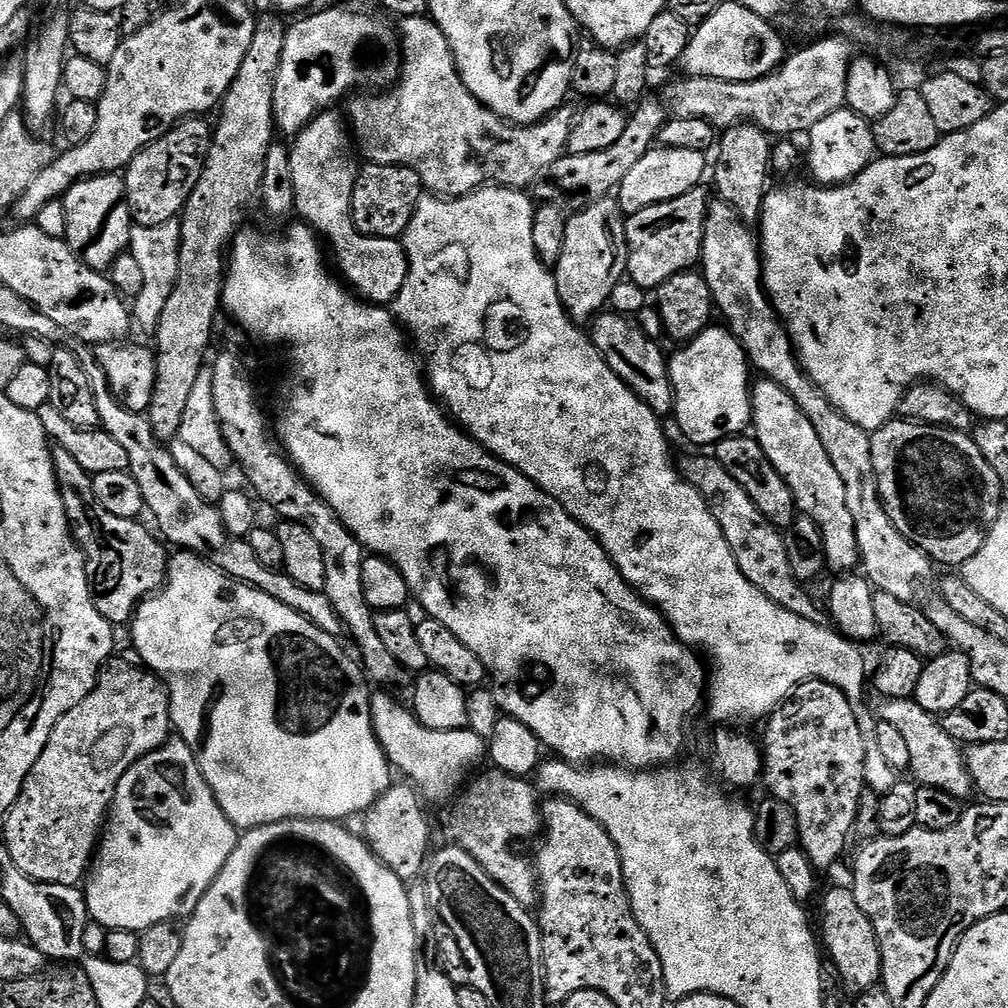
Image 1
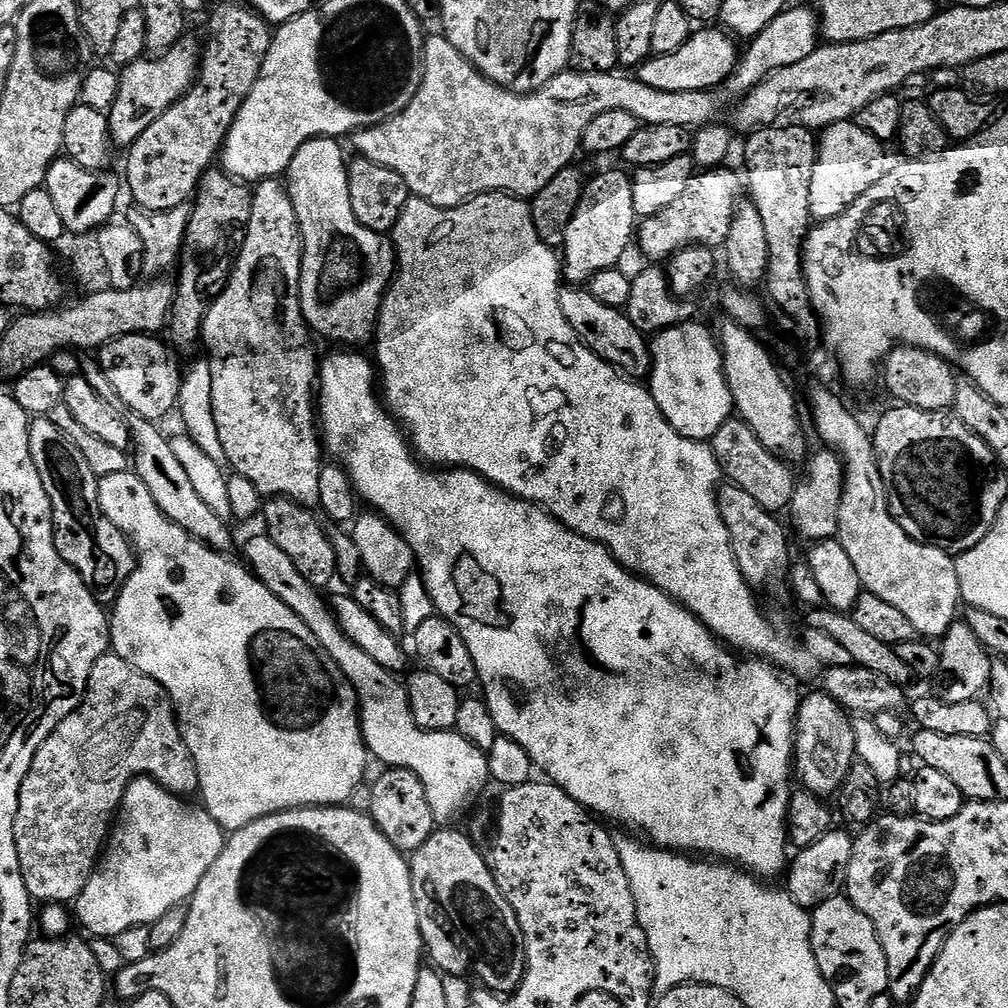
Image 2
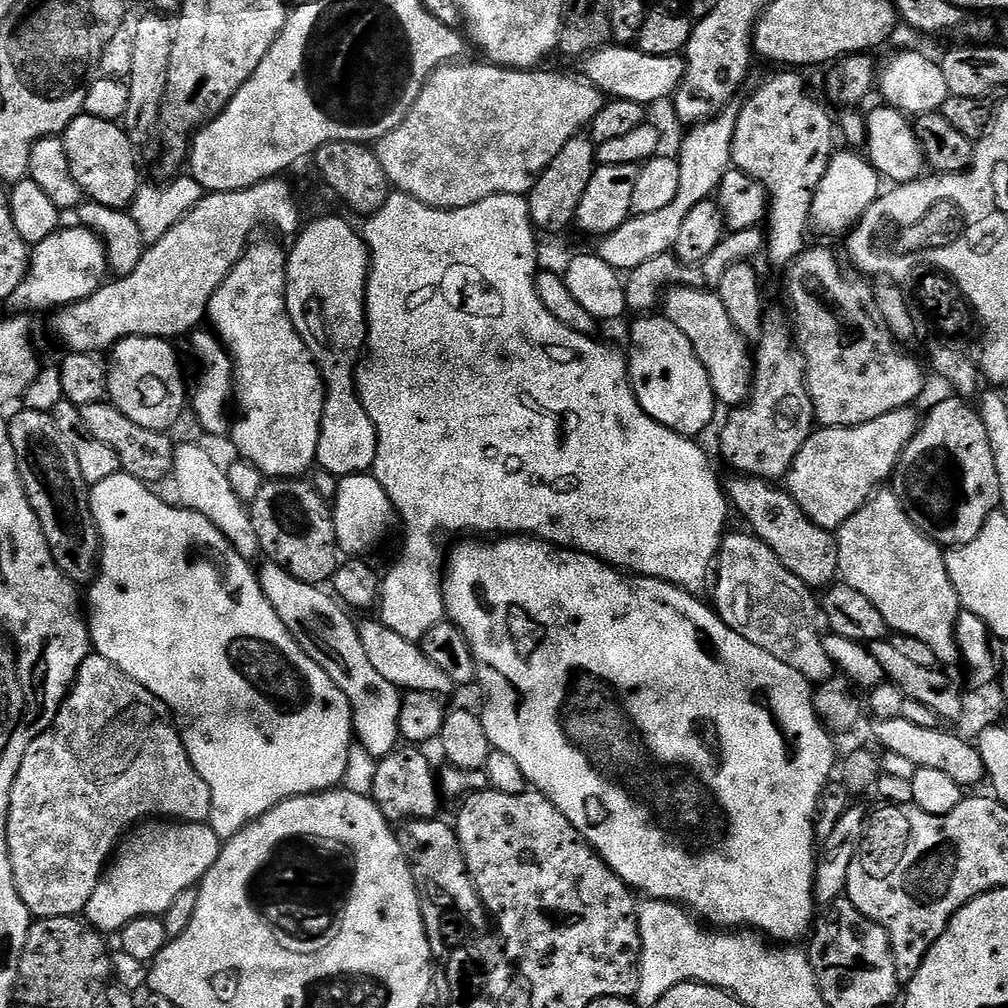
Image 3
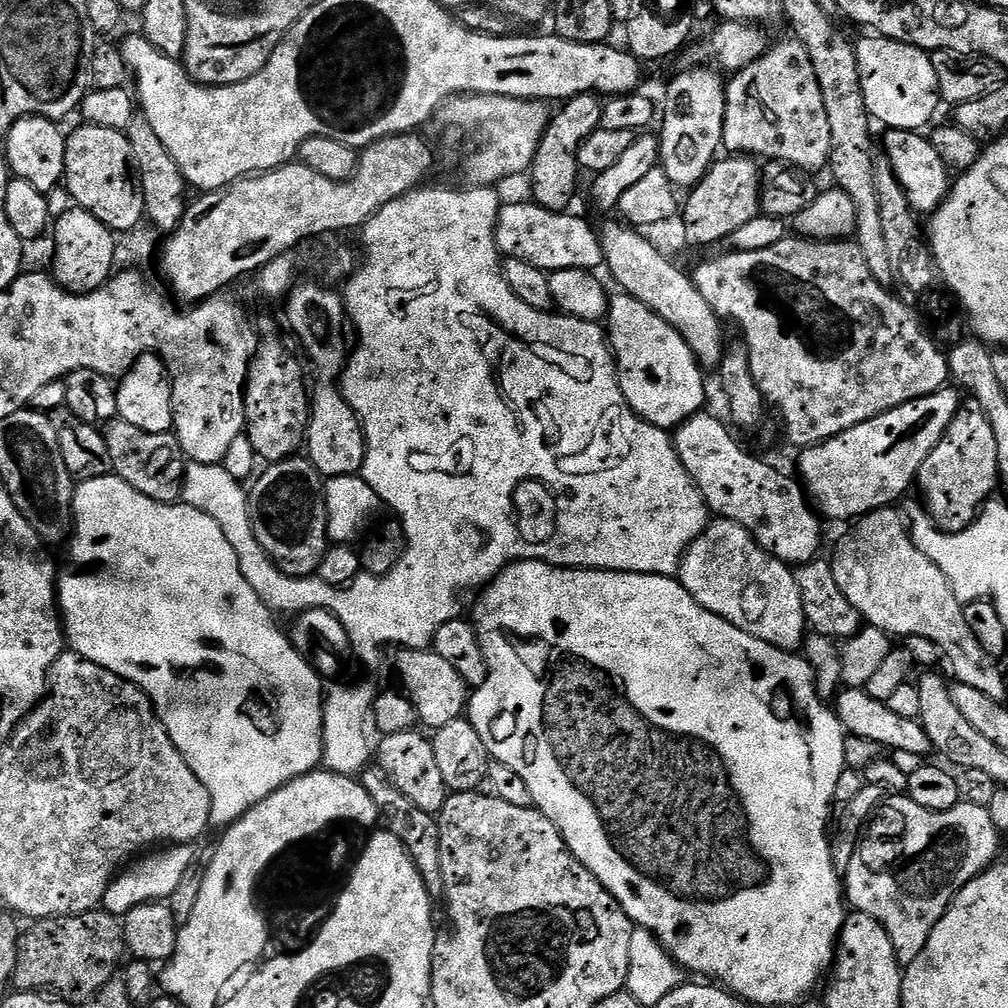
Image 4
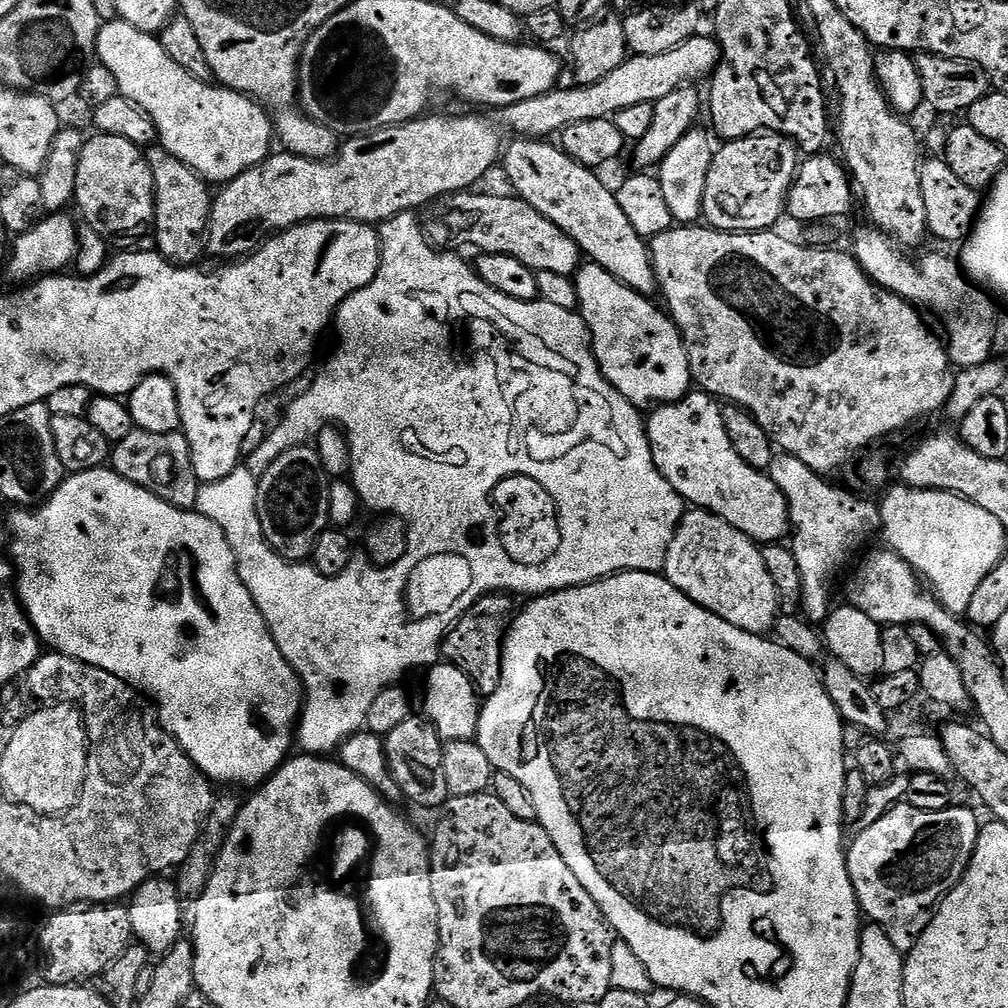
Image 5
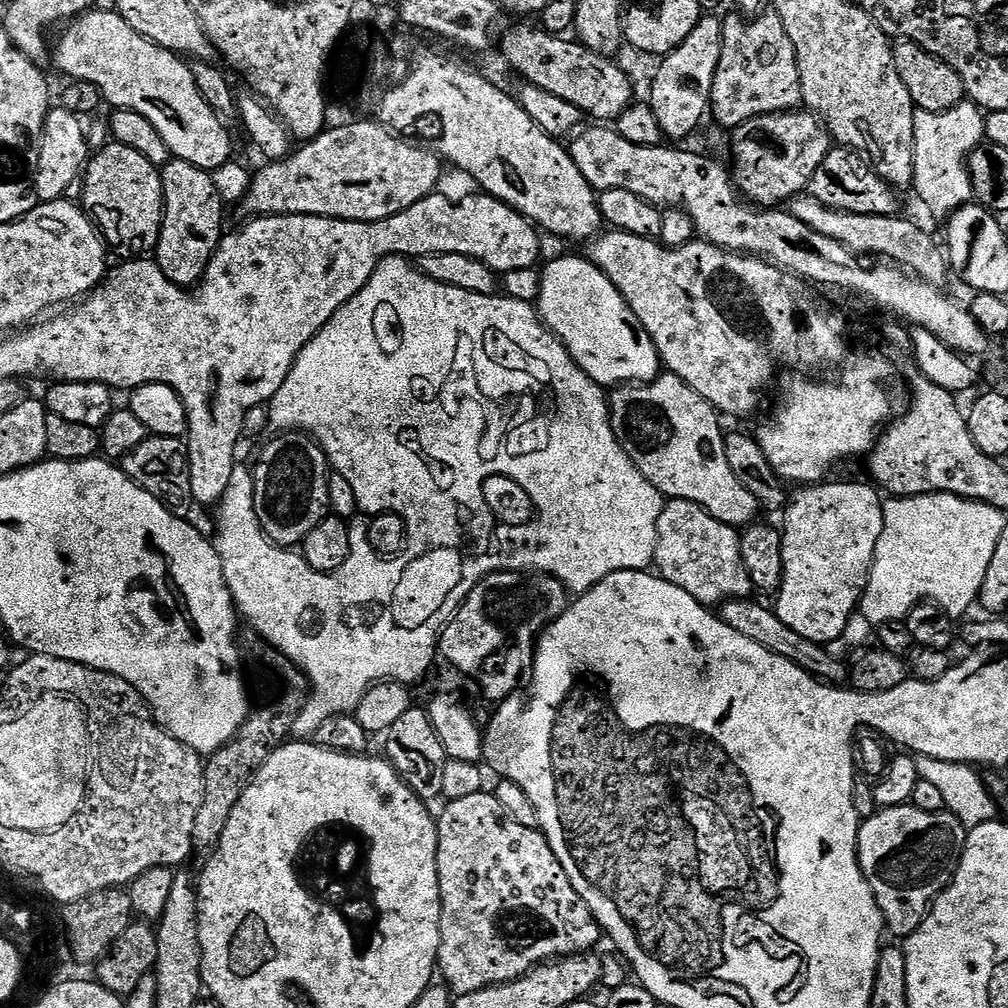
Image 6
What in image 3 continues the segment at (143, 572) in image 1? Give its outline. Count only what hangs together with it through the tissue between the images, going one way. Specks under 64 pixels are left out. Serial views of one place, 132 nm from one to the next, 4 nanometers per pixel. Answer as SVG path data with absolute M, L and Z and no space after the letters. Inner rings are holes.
M20 410L16 417L11 417L8 429L20 463L20 476L24 480L28 501L38 514L46 542L50 546L50 554L54 554L54 562L77 585L91 585L100 562L100 532L92 513L92 498L82 478L82 466L78 466L78 454L74 454L70 442L62 430L58 430L56 420L49 413Z

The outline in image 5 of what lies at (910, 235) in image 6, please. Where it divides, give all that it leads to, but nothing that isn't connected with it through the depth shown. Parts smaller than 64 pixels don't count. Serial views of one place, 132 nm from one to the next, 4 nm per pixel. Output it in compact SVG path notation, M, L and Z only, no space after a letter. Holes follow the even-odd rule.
M871 231L857 234L854 255L872 282L895 296L901 296L913 306L929 308L940 319L940 324L944 327L942 339L948 350L948 361L957 369L982 366L993 359L992 326L998 316L998 311L992 305L993 297L977 287L953 257L952 261L940 252L928 252L915 264L900 256L901 249L883 232Z

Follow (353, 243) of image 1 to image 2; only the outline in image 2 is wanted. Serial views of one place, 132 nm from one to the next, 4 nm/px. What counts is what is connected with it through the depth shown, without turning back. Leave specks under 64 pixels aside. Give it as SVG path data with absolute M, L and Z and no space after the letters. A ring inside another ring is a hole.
M317 136L296 151L286 173L286 187L298 214L300 233L304 243L302 278L300 279L300 305L304 321L317 337L333 340L336 346L360 346L373 339L380 323L380 307L397 271L396 250L387 235L362 226L354 218L350 206L349 161L344 160L344 148L339 139Z

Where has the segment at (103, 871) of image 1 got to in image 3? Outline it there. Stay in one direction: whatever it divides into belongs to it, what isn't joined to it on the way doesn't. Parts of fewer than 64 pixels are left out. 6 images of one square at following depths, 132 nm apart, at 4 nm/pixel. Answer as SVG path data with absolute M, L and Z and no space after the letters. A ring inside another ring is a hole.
M148 822L137 827L105 867L83 911L87 923L105 934L116 934L139 916L163 917L182 890L199 885L214 866L221 847L220 836L207 823Z

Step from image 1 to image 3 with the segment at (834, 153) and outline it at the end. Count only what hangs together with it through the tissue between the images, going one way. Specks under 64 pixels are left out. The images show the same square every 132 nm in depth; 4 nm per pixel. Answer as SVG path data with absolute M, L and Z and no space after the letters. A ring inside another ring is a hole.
M837 151L828 163L826 174L822 182L818 182L816 197L812 203L811 227L816 228L824 236L840 236L852 231L859 224L860 219L870 210L870 206L882 194L882 177L876 167L859 151Z

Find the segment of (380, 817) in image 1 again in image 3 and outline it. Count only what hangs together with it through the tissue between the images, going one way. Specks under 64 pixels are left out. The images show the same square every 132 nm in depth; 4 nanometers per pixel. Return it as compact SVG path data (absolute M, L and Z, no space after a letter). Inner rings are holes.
M400 746L389 756L379 757L371 798L390 822L430 820L439 813L436 811L440 808L442 792L438 787L437 773L432 773L432 764L424 752L427 751L416 746Z

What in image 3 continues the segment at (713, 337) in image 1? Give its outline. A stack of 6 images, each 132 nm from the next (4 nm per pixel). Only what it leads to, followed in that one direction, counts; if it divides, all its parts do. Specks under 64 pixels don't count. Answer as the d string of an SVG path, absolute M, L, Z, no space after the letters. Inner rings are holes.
M644 314L637 320L640 321L632 328L632 345L630 345L629 348L626 348L626 359L628 362L628 383L632 385L632 389L638 398L638 402L642 406L642 410L650 418L654 418L654 422L658 422L662 426L674 430L680 436L687 436L689 438L699 437L699 432L706 431L708 423L715 418L716 408L718 409L718 401L714 394L714 390L710 386L710 378L706 374L702 362L698 362L698 354L694 354L694 346L690 346L686 334L682 334L682 330L678 330L678 326L674 326L674 322L670 322L668 317L663 314Z

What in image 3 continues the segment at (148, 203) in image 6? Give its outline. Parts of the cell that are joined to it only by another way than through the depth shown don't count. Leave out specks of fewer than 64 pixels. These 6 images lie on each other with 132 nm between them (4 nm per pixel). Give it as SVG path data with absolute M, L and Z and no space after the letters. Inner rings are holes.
M87 114L75 116L70 126L62 133L66 158L70 162L70 170L78 182L81 193L89 201L100 203L102 206L127 209L132 200L138 194L142 183L140 177L140 164L136 161L138 150L130 142L130 138L124 133L123 127L117 121L94 118Z

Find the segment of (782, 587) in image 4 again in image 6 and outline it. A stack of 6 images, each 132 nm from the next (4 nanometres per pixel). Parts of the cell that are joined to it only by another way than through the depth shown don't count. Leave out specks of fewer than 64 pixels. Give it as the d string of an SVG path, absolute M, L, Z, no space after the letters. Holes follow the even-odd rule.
M668 500L658 518L658 542L654 568L674 586L686 590L705 606L719 606L726 600L753 595L750 574L742 562L740 532L718 522L702 506L685 500Z

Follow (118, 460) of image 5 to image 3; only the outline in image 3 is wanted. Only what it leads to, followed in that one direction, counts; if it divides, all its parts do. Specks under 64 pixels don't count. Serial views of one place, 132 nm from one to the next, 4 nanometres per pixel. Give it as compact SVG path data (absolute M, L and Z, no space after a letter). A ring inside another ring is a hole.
M111 402L91 404L80 409L80 413L89 434L98 438L98 442L110 446L114 454L118 454L120 467L127 476L133 476L143 484L157 486L167 476L169 479L173 475L176 467L176 444L168 432L146 430L146 426L138 426L138 422L130 422L130 418L126 418L126 414L122 414L122 410L118 410Z

